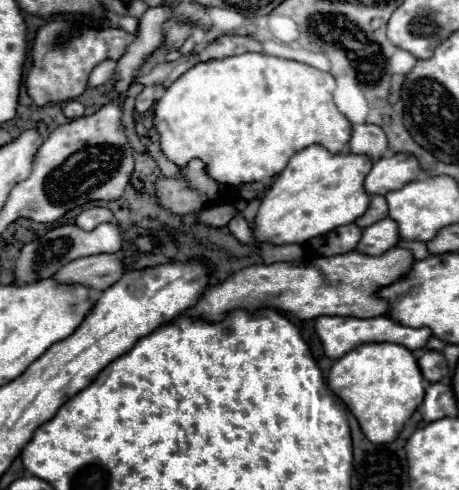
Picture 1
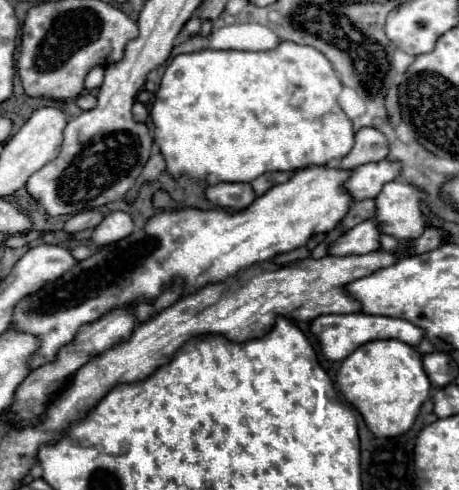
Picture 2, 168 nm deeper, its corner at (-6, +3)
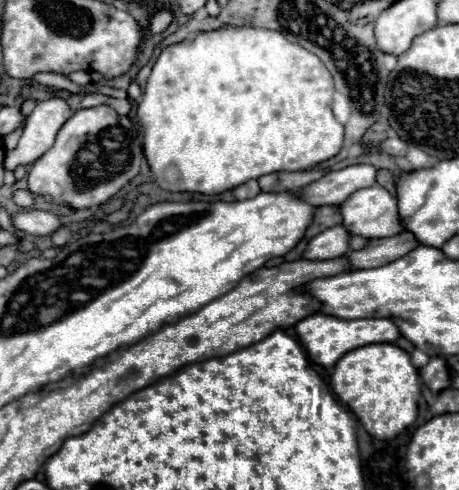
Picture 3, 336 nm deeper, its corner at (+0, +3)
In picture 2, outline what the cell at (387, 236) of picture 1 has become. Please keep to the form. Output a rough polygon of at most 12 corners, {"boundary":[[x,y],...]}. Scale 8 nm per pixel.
{"boundary":[[364,220],[328,246],[330,256],[368,254],[380,232]]}

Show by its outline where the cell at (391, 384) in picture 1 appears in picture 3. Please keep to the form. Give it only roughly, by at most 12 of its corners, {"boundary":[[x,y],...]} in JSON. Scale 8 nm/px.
{"boundary":[[368,344],[334,366],[334,394],[372,438],[418,416],[420,376],[396,344]]}

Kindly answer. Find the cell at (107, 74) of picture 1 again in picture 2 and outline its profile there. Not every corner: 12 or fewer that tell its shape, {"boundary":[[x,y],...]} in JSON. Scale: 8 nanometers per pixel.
{"boundary":[[92,68],[86,76],[86,90],[102,84],[104,68]]}

